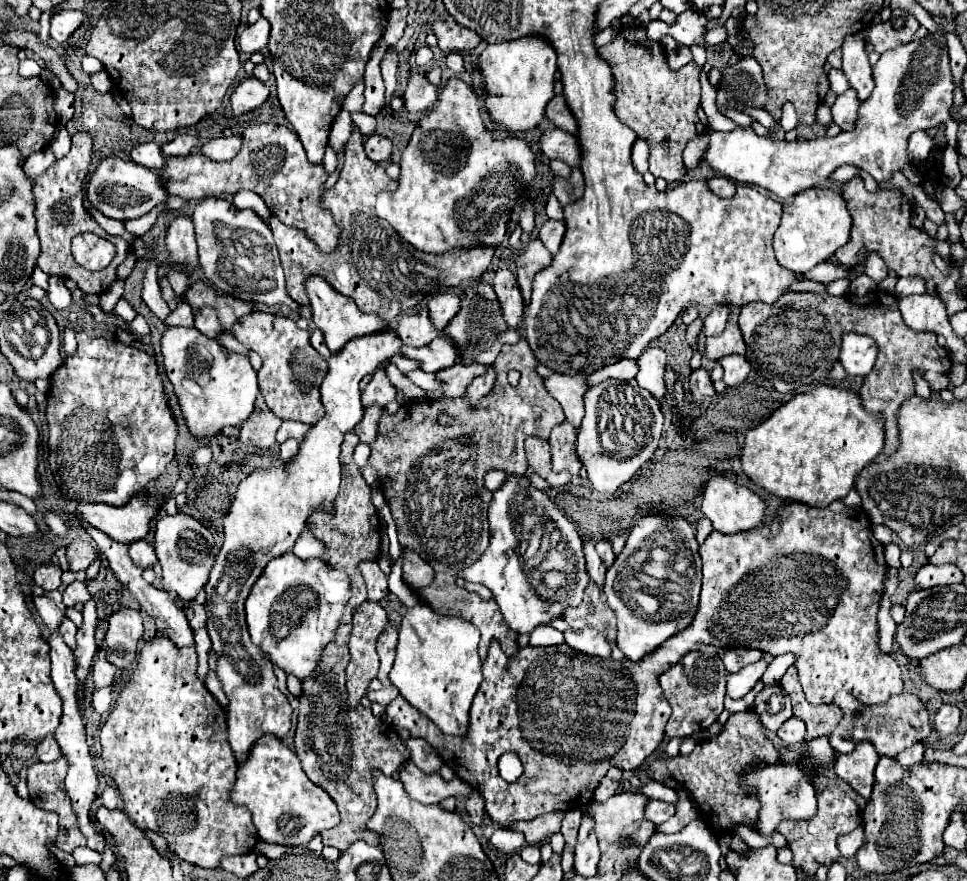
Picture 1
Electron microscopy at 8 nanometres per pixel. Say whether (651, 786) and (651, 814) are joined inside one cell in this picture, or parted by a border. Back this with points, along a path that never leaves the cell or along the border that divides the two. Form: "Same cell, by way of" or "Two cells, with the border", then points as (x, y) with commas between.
Two cells, with the border (651, 799), (660, 799), (664, 802), (669, 802), (675, 805)

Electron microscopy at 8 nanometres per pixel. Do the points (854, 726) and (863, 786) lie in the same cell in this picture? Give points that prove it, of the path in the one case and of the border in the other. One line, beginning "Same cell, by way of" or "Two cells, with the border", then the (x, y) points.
Two cells, with the border (837, 755), (849, 754), (855, 750), (855, 747), (861, 741), (867, 740), (871, 741), (871, 745), (874, 745), (876, 752), (881, 757)

